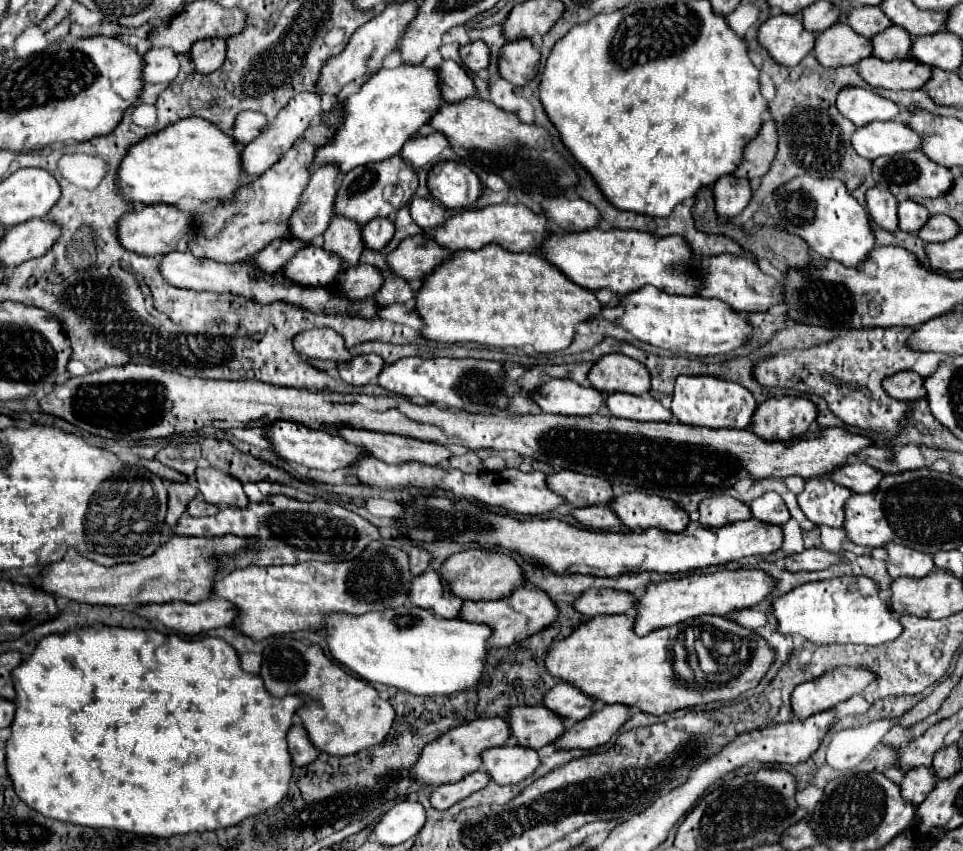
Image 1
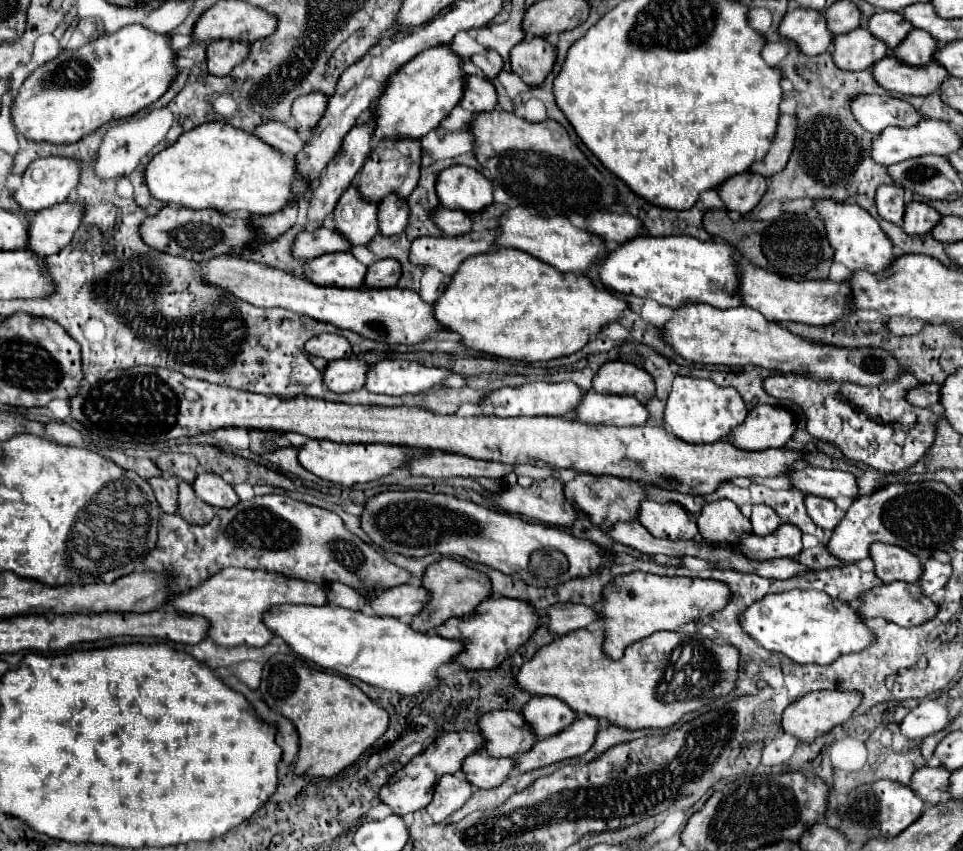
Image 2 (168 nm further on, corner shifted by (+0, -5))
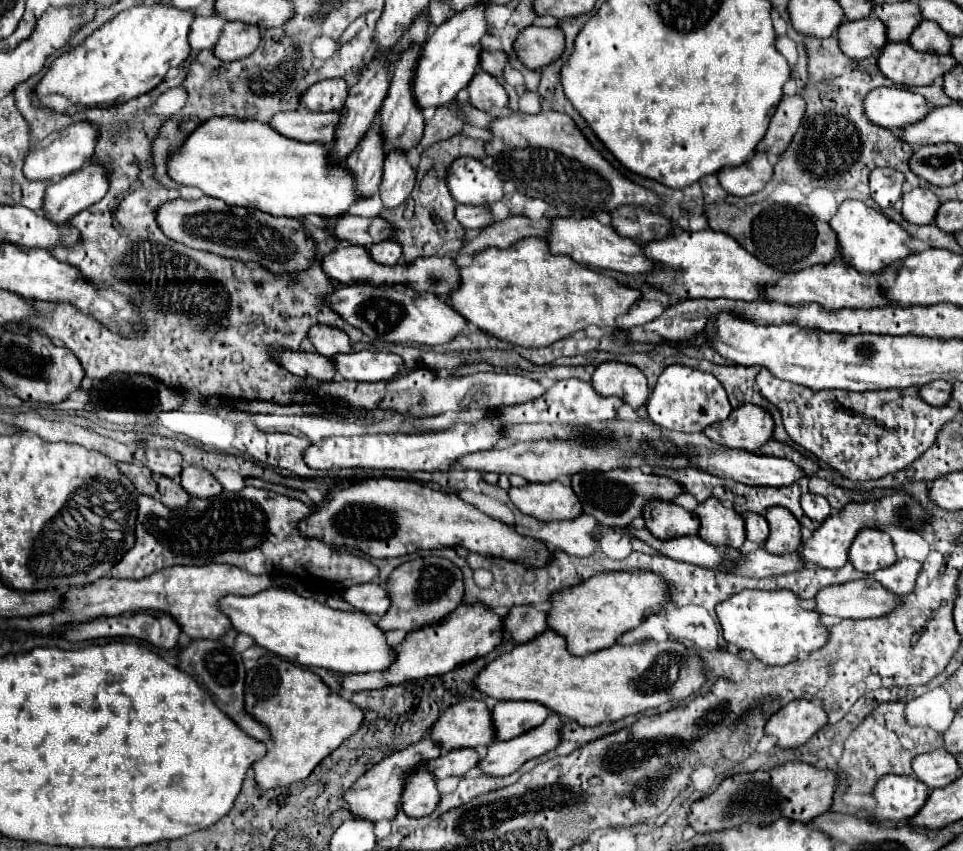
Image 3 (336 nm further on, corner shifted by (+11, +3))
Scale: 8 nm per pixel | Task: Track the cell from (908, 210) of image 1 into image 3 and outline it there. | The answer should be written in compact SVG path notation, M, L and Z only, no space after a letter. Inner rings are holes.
M912 189L902 195L902 217L914 225L928 225L934 221L940 207L932 189Z

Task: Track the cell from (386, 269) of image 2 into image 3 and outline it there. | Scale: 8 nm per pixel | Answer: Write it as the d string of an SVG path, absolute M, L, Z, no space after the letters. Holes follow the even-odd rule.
M380 241L370 247L370 257L380 265L396 265L402 257L402 247L396 241Z

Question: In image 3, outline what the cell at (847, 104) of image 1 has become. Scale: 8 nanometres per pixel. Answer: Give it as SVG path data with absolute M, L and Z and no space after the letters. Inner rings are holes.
M878 87L866 95L864 113L874 125L896 131L926 115L926 99L908 89Z

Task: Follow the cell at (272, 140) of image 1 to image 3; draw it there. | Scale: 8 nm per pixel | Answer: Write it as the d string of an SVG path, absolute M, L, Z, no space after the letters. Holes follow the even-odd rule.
M326 79L310 85L302 95L300 95L300 107L308 111L336 111L342 109L344 101L348 95L348 83L344 79Z

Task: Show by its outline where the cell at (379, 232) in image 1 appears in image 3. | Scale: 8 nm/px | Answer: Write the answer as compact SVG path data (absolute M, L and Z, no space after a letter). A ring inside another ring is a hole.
M390 153L384 161L380 199L386 209L400 207L412 193L416 171L406 163L404 153Z

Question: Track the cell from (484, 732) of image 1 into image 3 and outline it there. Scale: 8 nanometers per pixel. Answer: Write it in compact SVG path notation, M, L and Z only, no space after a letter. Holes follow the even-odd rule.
M422 739L422 741L402 749L402 751L396 751L394 755L388 755L380 763L376 763L344 793L344 799L346 799L352 815L354 817L366 817L370 821L380 821L380 819L392 821L400 809L400 801L402 801L404 785L406 785L406 775L412 773L416 767L422 767L430 759L436 759L440 755L442 755L442 747L438 747L438 743L434 743L432 739L430 741Z

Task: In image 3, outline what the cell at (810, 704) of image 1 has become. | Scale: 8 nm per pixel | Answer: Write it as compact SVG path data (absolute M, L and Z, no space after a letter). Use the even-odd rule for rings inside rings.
M794 699L768 719L766 733L778 737L778 747L794 749L804 745L826 723L828 713L818 699Z

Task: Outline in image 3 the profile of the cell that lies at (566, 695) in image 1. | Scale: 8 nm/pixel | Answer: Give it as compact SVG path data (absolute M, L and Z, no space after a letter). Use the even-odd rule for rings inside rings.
M498 701L492 713L498 729L496 739L514 739L542 725L550 709L546 709L546 705L538 705L536 701Z

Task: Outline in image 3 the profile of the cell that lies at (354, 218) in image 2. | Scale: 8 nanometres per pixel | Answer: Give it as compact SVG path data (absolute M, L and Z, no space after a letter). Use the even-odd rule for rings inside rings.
M374 125L358 143L358 147L350 153L350 157L344 161L344 167L354 177L356 193L362 199L370 199L378 195L380 179L382 179L382 139L378 133L378 127Z

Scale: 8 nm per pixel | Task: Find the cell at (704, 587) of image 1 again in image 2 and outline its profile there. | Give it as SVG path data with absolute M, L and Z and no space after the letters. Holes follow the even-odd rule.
M643 571L617 575L609 585L605 585L601 597L603 609L599 611L599 617L605 631L605 655L617 659L631 643L645 639L655 631L675 631L685 623L711 615L713 611L723 609L729 599L729 587L719 581L665 577Z

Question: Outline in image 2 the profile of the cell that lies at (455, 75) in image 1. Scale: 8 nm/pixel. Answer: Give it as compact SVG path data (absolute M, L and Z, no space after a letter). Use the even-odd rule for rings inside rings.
M469 75L465 85L465 95L459 105L471 113L493 111L497 109L497 91L489 79Z

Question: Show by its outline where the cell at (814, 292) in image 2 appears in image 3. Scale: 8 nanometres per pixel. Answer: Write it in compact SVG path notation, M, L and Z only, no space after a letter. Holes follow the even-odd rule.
M840 257L826 265L814 265L810 269L802 269L800 273L788 273L774 283L766 283L762 287L762 291L764 291L766 301L776 301L776 303L784 303L784 305L818 303L828 311L872 309L872 307L888 305L886 297L878 289L876 275L862 275L852 265L846 265L846 261L842 261Z

